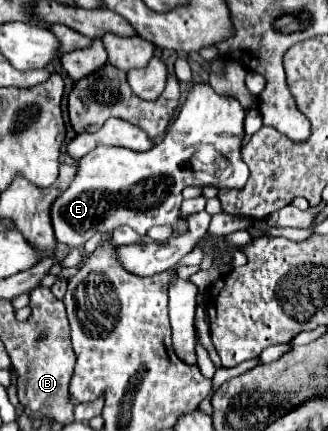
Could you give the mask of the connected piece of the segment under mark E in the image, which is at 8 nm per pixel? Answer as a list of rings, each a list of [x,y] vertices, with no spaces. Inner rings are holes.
[[[194,84],[184,106],[180,108],[178,118],[168,126],[162,140],[148,152],[134,152],[128,148],[110,148],[100,146],[88,156],[78,160],[78,174],[72,180],[70,188],[56,198],[52,204],[52,226],[56,240],[70,248],[82,248],[96,232],[112,234],[120,226],[130,226],[138,234],[146,236],[152,226],[168,224],[174,226],[180,220],[182,190],[186,186],[216,186],[216,188],[242,188],[248,180],[248,166],[244,164],[240,150],[244,146],[244,108],[234,98],[218,96],[210,84]],[[122,192],[122,204],[114,204],[110,196]]]

